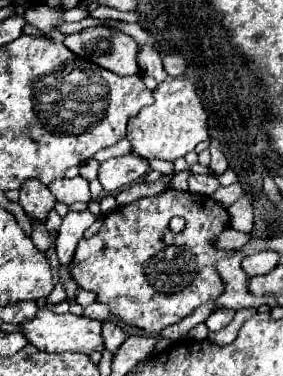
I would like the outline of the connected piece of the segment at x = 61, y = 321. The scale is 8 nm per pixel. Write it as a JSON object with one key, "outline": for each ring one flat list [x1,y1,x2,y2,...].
{"outline":[[40,310,36,318,26,320,22,324,22,334,28,338,30,344,34,344,38,350,44,352,82,352,82,354,92,354,92,352,104,352,104,338,100,330,100,322,86,318,86,316,74,316,70,312,66,314,54,314,50,310]]}

